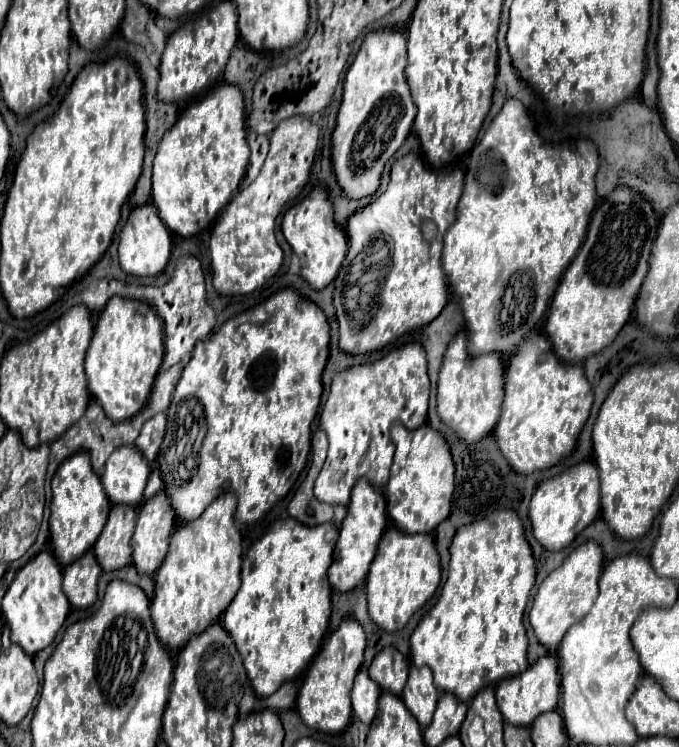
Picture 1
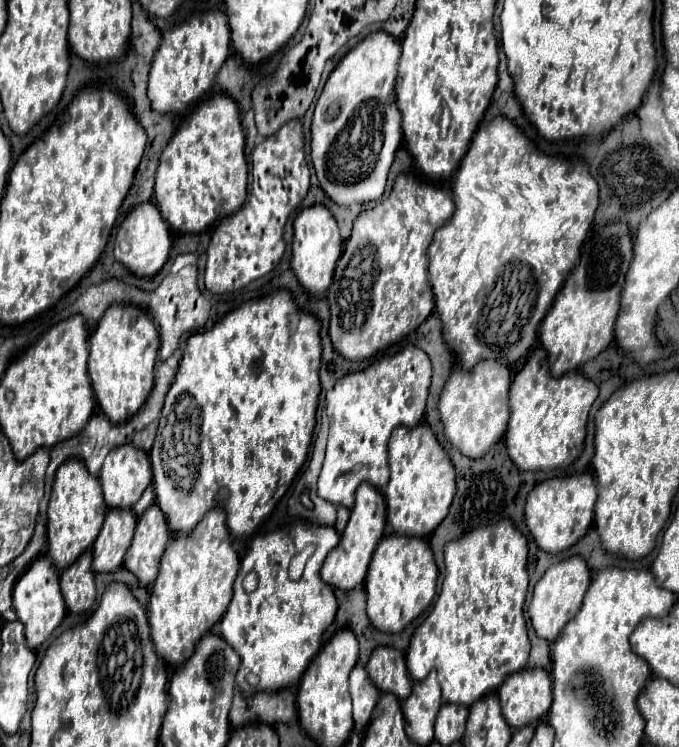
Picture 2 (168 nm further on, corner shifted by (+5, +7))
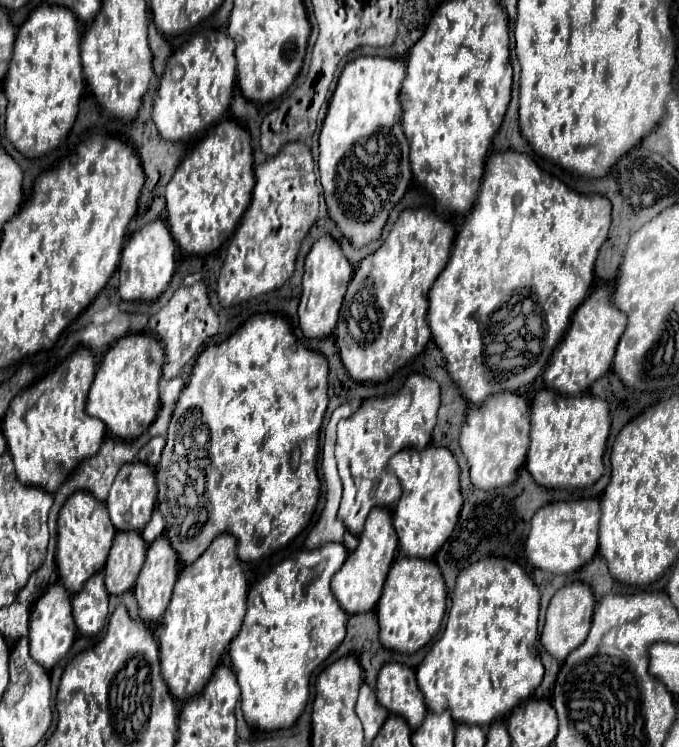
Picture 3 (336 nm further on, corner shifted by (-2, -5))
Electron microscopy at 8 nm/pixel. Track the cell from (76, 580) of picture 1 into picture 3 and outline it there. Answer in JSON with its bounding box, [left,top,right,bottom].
[72,572,108,636]

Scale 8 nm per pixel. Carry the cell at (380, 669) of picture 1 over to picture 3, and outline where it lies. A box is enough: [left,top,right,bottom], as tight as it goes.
[376,662,428,730]

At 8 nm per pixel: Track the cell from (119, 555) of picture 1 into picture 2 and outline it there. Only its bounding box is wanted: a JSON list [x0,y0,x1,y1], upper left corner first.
[93,508,137,572]

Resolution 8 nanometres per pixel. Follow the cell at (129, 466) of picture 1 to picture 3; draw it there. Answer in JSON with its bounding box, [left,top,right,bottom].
[106,462,156,532]

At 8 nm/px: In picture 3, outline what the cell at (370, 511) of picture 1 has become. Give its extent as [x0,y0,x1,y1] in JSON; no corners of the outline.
[332,508,398,614]

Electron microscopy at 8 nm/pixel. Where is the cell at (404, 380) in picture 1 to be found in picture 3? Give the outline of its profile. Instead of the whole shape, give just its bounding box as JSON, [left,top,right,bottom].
[336,374,438,536]

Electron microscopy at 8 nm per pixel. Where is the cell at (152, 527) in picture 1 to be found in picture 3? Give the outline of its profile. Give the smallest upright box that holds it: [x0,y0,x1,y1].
[134,536,178,624]

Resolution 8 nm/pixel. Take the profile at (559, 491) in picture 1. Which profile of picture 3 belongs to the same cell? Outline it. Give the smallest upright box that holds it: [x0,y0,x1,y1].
[526,498,600,574]

